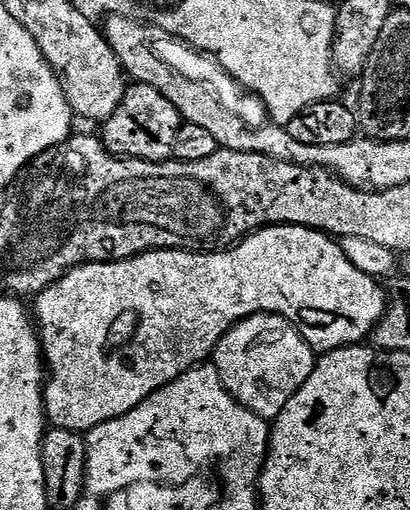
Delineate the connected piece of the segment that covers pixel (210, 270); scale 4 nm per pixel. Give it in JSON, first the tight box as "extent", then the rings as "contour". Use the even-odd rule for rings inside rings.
{"extent":[34,224,386,434],"contour":[[[273,224],[259,232],[245,236],[235,248],[226,248],[223,252],[179,252],[177,248],[163,248],[157,252],[143,252],[129,260],[115,260],[109,264],[81,264],[73,268],[60,280],[54,283],[35,297],[36,312],[34,308],[34,324],[38,329],[40,347],[46,365],[46,383],[44,386],[44,415],[47,423],[53,428],[65,428],[71,432],[87,434],[92,428],[97,428],[102,422],[118,418],[134,406],[138,406],[150,394],[154,394],[162,386],[174,382],[182,374],[207,361],[218,342],[238,322],[247,316],[281,316],[293,324],[302,334],[302,338],[312,351],[317,354],[333,352],[339,348],[360,346],[371,337],[376,324],[384,317],[386,298],[383,289],[378,285],[377,277],[362,274],[358,266],[354,266],[337,241],[326,232],[319,232],[306,226],[293,224]]]}

